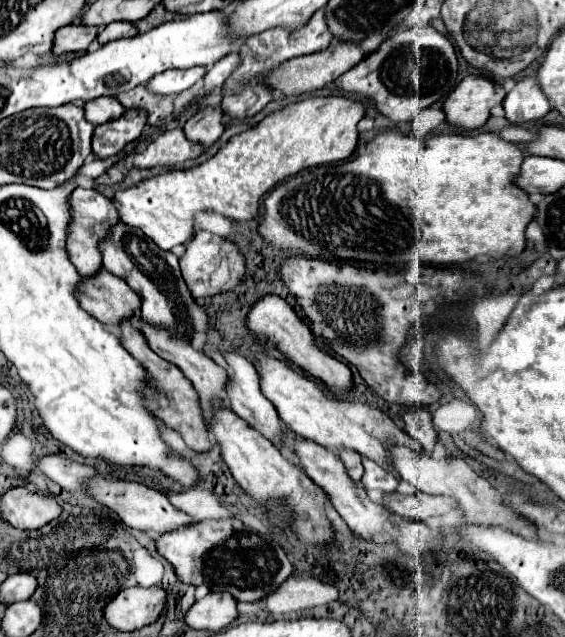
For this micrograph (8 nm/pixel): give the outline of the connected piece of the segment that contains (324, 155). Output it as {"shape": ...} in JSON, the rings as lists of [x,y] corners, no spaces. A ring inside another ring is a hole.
{"shape":[[[329,95],[309,97],[289,103],[269,113],[255,127],[231,137],[217,155],[191,169],[173,169],[143,179],[141,183],[117,191],[113,203],[119,219],[141,229],[161,249],[185,245],[193,237],[193,213],[213,209],[229,219],[247,221],[259,211],[261,197],[277,183],[301,169],[349,159],[357,145],[357,123],[365,117],[363,101]]]}

